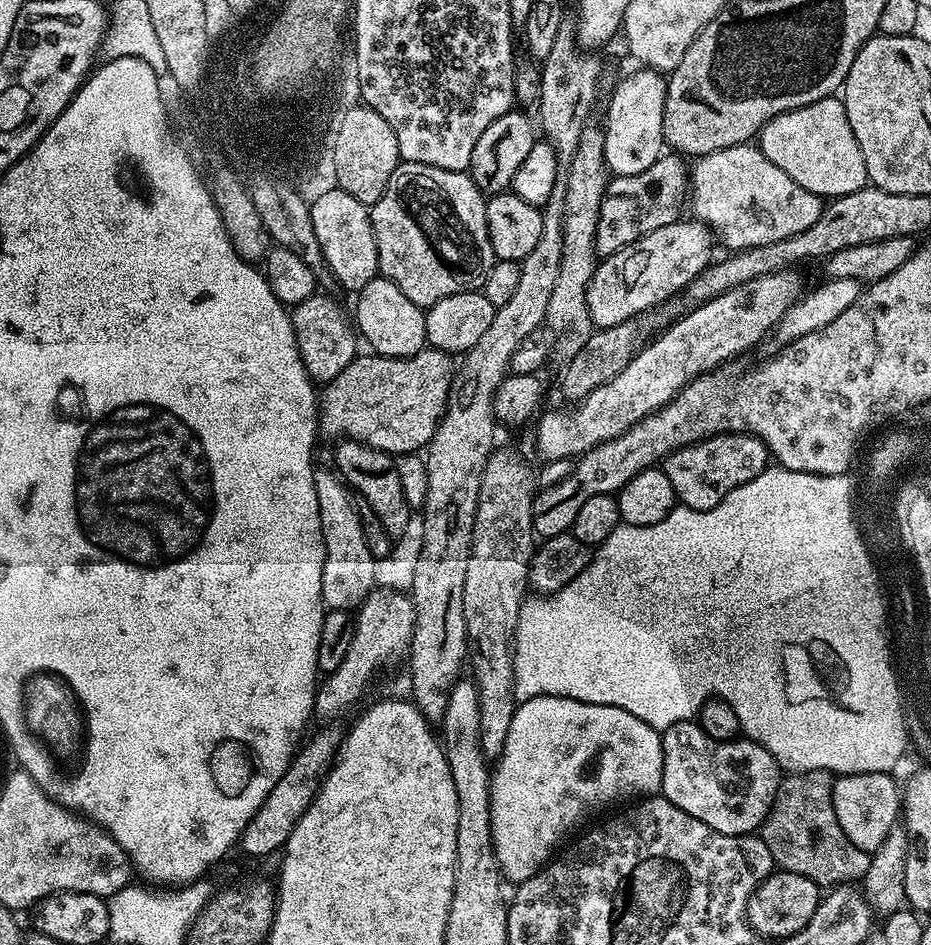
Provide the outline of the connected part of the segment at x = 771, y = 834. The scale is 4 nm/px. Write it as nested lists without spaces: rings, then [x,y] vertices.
[[[822,770],[785,775],[758,835],[766,842],[777,869],[802,874],[821,886],[852,886],[863,881],[872,857],[866,850],[858,850],[846,838],[842,826],[838,826],[832,797],[833,779],[833,773]]]

